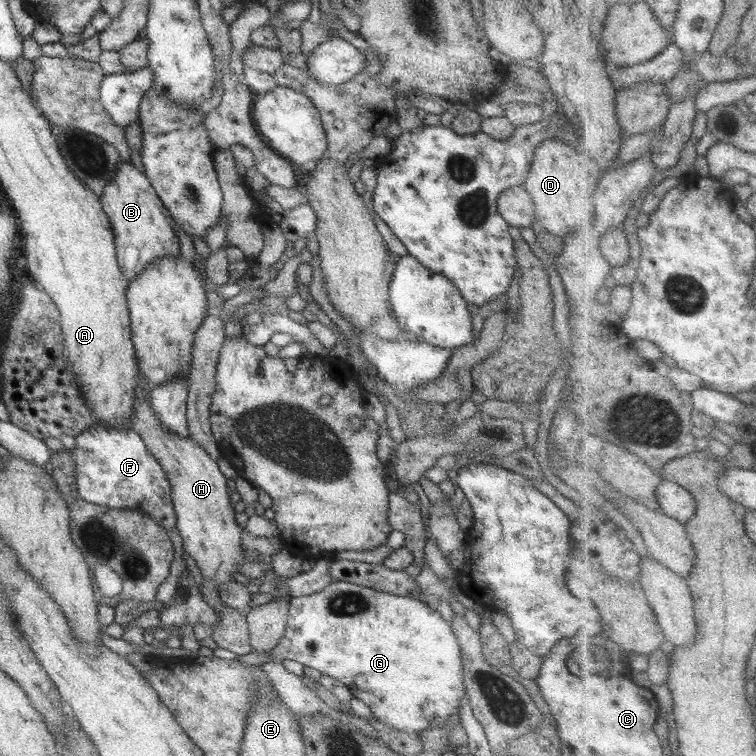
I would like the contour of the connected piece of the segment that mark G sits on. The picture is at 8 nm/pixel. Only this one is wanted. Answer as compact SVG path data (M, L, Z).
M333 580L332 584L329 584L320 592L306 596L291 597L289 607L289 619L287 620L284 636L269 651L271 660L276 662L296 660L296 662L300 662L304 666L319 670L321 674L327 674L332 678L336 678L336 680L339 680L342 684L350 688L350 693L354 698L364 701L370 707L372 714L380 723L388 725L390 729L396 729L396 731L410 734L428 731L428 729L436 729L436 727L445 725L454 713L459 712L460 699L462 699L465 693L461 648L451 626L442 618L436 608L414 597L396 596L394 593L380 592L378 589L336 580Z

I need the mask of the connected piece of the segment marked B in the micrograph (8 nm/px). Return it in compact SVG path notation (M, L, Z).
M131 161L119 162L113 179L104 187L99 199L109 219L117 262L126 280L132 282L138 278L154 260L180 256L180 242L170 212L158 198L148 177Z

